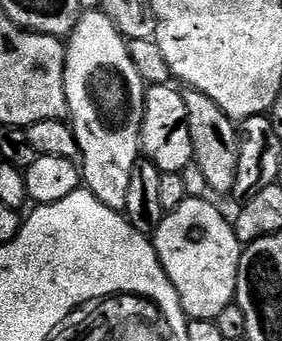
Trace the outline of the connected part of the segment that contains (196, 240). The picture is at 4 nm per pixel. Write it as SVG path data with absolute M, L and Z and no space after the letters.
M189 198L182 202L176 210L164 213L161 224L153 235L153 245L173 288L181 296L181 308L188 319L209 320L214 322L225 308L235 301L237 288L237 272L239 261L243 255L243 246L237 240L234 225L207 198Z

